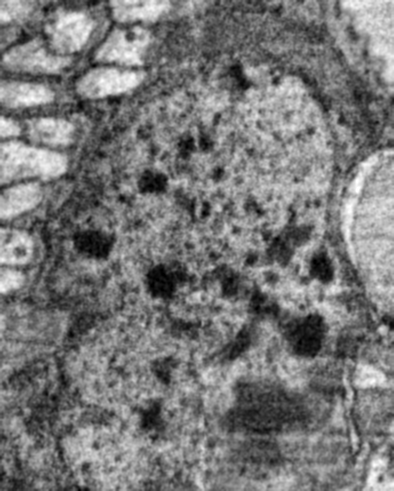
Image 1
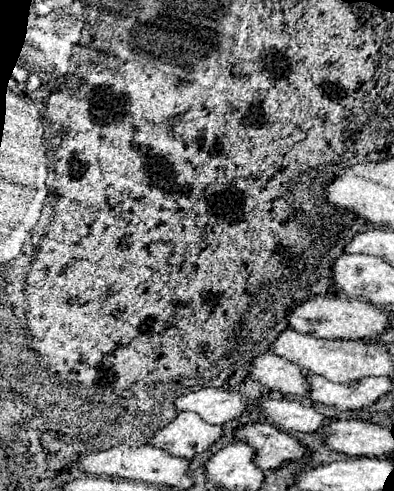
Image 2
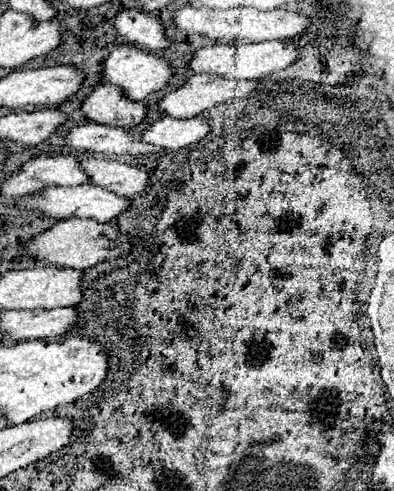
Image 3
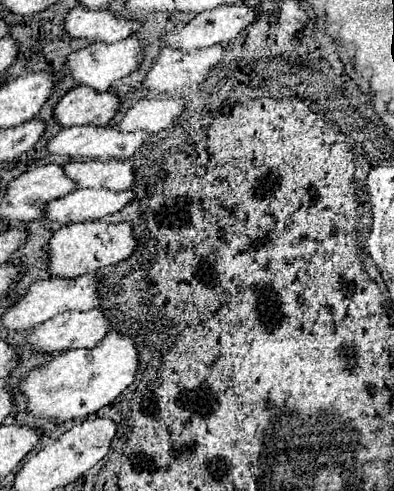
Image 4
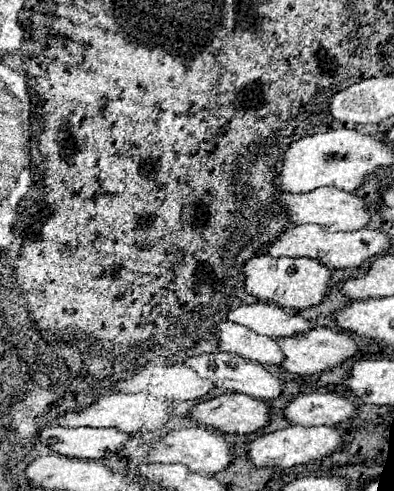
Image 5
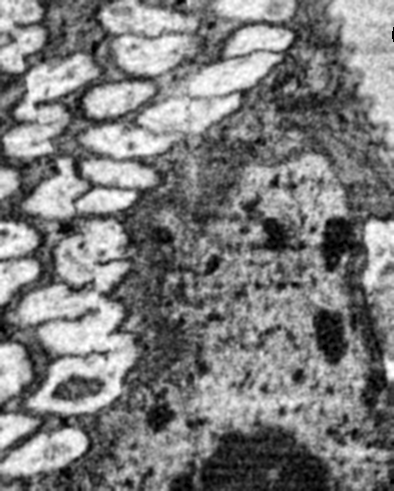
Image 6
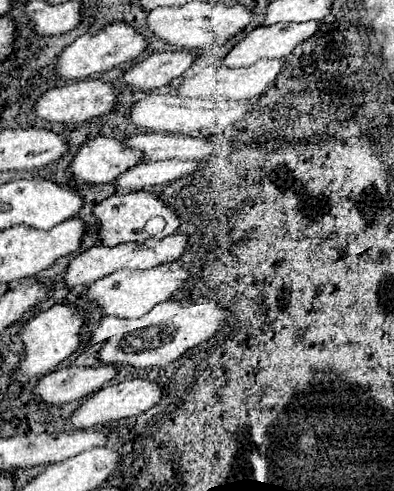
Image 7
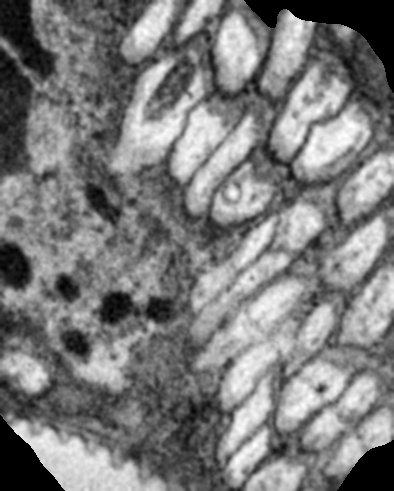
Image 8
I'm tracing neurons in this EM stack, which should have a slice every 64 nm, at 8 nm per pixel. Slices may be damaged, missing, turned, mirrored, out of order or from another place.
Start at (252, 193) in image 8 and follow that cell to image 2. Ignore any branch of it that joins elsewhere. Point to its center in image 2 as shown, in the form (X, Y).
(325, 317)

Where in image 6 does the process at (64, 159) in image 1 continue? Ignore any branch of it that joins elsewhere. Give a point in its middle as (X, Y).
(100, 201)

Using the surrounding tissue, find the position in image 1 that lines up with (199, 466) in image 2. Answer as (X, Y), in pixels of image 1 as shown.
(117, 19)

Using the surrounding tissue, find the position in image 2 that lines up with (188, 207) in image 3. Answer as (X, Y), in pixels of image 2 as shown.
(199, 327)

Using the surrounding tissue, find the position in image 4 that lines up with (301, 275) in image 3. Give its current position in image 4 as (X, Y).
(292, 231)

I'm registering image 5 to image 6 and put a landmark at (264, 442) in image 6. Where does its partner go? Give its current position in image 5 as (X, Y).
(152, 45)

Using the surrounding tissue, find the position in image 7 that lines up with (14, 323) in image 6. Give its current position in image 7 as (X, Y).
(47, 288)

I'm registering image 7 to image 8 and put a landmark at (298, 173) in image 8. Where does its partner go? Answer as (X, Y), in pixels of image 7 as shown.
(89, 199)

